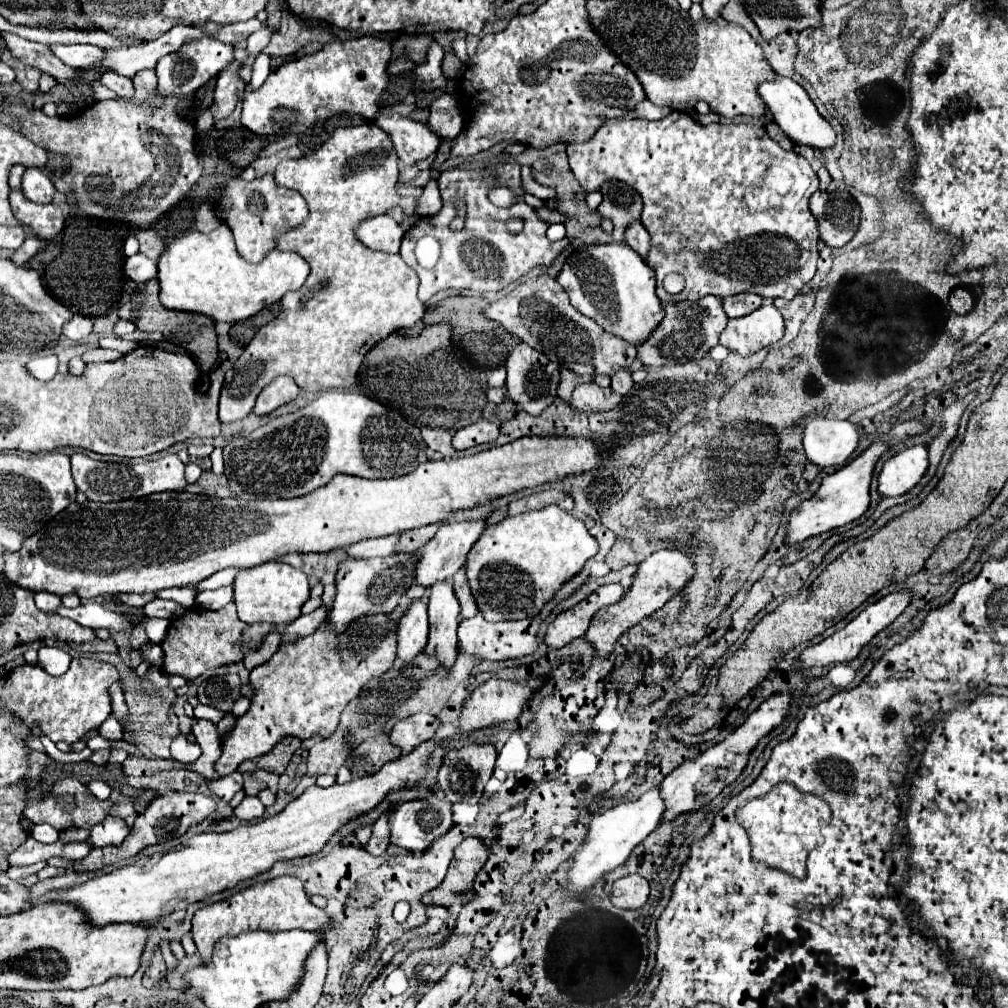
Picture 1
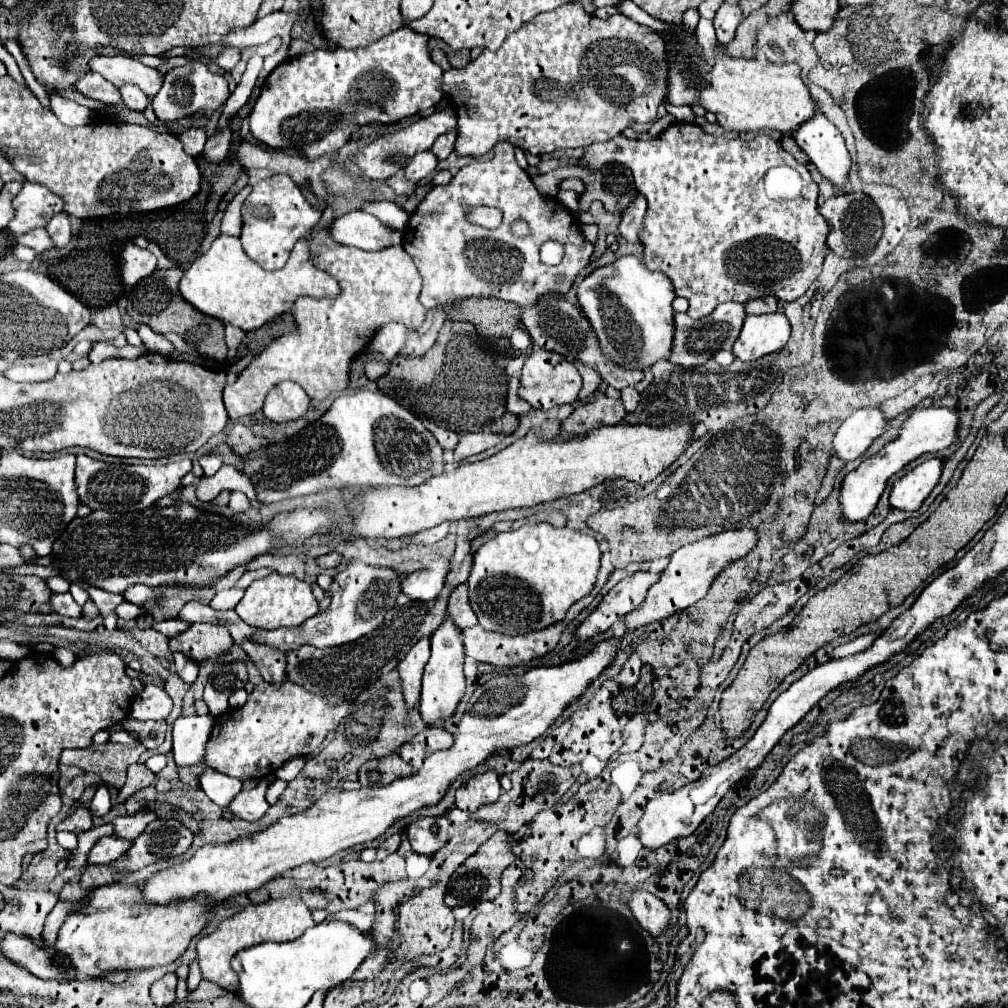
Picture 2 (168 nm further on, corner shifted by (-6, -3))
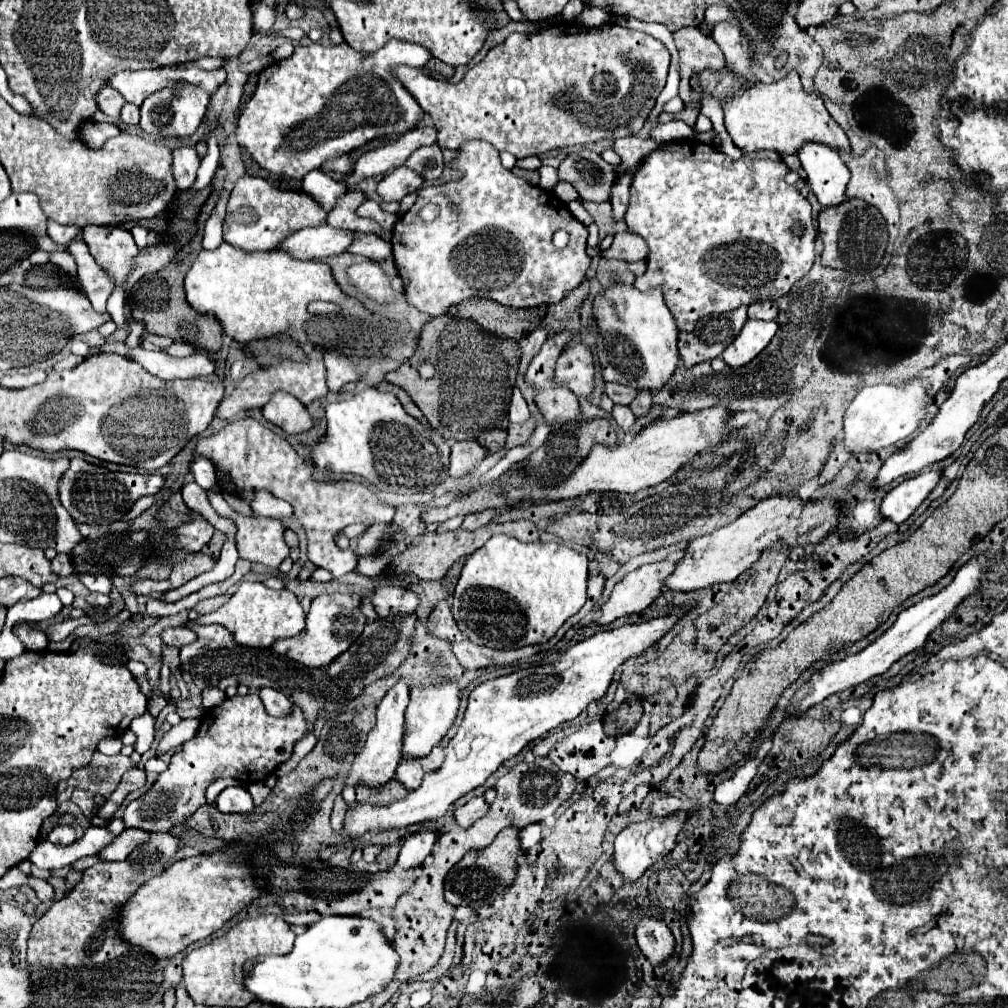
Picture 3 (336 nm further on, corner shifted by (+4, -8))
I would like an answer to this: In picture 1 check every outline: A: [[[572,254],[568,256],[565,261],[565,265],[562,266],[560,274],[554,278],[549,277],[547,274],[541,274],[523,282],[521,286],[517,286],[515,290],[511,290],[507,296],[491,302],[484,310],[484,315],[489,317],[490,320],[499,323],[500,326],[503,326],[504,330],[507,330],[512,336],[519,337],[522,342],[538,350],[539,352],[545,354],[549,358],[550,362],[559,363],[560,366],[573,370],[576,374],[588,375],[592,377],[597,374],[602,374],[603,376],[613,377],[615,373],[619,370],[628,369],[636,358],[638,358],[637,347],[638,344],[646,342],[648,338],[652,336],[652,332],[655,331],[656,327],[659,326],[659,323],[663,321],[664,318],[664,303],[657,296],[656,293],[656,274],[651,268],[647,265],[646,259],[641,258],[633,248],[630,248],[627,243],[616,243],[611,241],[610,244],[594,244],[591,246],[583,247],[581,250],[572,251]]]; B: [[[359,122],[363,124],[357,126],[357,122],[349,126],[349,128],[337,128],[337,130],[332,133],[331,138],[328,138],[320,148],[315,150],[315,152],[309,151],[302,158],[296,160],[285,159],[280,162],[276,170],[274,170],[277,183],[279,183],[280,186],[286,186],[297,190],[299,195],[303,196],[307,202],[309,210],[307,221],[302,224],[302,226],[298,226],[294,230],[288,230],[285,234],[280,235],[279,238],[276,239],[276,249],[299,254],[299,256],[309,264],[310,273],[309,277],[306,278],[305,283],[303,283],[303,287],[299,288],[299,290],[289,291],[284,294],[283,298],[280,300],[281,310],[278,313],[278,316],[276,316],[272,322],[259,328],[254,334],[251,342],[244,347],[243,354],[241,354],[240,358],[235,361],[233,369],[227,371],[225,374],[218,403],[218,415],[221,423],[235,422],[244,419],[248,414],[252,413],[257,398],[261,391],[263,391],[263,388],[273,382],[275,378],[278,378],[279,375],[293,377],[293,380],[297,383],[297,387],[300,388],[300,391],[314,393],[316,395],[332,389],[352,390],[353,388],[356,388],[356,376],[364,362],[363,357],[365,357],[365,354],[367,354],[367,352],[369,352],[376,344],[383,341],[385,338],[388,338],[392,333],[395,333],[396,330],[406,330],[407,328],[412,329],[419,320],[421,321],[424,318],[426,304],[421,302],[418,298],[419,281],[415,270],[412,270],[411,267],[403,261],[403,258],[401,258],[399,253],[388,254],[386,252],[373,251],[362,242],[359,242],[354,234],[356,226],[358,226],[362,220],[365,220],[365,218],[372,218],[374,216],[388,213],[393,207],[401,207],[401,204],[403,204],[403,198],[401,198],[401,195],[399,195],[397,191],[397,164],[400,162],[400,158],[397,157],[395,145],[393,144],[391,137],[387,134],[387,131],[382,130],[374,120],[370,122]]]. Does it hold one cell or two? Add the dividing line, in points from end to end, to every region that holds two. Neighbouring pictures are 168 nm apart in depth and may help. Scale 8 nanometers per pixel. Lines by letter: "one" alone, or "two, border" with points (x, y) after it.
A: two, border (556, 280), (574, 307), (590, 317), (602, 329), (635, 346)
B: one

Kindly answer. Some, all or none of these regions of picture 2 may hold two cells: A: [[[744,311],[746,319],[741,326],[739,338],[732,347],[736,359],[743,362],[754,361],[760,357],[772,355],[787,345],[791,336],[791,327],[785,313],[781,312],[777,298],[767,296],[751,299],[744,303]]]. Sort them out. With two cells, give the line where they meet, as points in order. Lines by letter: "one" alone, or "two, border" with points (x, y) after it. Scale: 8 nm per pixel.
A: two, border (779, 309), (770, 313), (746, 316)

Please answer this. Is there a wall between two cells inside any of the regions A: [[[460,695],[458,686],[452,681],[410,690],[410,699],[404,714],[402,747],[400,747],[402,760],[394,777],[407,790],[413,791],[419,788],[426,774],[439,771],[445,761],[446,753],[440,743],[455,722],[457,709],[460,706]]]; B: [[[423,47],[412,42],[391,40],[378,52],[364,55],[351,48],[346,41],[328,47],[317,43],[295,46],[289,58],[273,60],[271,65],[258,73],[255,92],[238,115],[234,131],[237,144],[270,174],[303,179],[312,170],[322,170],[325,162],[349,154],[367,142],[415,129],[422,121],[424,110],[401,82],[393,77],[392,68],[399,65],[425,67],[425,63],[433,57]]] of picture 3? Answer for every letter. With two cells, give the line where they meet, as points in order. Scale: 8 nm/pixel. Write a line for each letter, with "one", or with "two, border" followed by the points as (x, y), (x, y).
A: two, border (439, 745), (436, 745), (425, 757), (411, 760), (402, 759)
B: one

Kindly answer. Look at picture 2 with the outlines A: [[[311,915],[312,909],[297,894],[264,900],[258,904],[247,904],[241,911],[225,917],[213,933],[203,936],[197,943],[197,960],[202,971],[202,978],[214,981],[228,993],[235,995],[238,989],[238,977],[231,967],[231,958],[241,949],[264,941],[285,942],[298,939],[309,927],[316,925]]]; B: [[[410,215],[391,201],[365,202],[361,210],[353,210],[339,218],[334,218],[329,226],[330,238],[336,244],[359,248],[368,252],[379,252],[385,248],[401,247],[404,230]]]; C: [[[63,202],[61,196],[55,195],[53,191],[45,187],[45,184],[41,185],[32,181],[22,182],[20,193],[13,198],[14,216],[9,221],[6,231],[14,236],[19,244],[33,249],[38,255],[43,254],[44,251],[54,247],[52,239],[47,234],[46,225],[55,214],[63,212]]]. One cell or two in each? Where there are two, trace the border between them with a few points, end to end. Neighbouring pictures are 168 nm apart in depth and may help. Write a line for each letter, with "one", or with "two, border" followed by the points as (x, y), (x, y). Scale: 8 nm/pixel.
A: one
B: two, border (361, 209), (373, 214), (384, 224), (403, 230)
C: two, border (45, 228), (32, 228), (20, 233), (16, 238)

